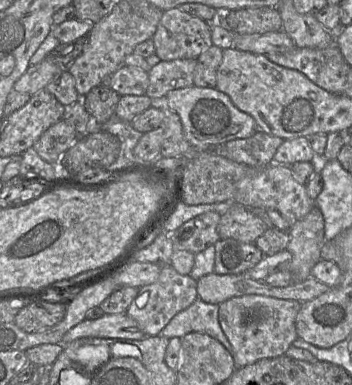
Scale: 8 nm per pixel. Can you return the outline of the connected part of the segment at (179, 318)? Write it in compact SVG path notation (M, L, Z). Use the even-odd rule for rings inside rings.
M200 298L176 314L161 330L166 338L182 338L188 333L199 332L218 340L233 356L233 348L223 332L218 319L219 304L206 303Z

